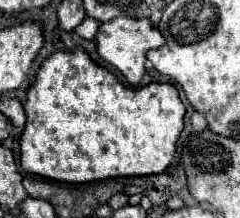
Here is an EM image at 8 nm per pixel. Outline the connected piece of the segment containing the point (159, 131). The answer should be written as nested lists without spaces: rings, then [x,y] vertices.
[[[80,47],[72,49],[72,51],[56,51],[52,53],[40,67],[34,85],[28,89],[26,95],[26,103],[24,103],[24,111],[26,111],[26,129],[20,137],[20,165],[24,171],[52,179],[52,181],[62,181],[62,183],[90,183],[90,181],[102,181],[102,179],[116,179],[116,177],[144,177],[144,175],[158,175],[164,173],[168,169],[168,165],[174,161],[176,155],[176,143],[178,137],[184,129],[184,115],[186,115],[186,107],[180,101],[178,89],[170,83],[148,83],[144,87],[132,89],[132,87],[124,87],[108,69],[96,65],[88,53]]]

